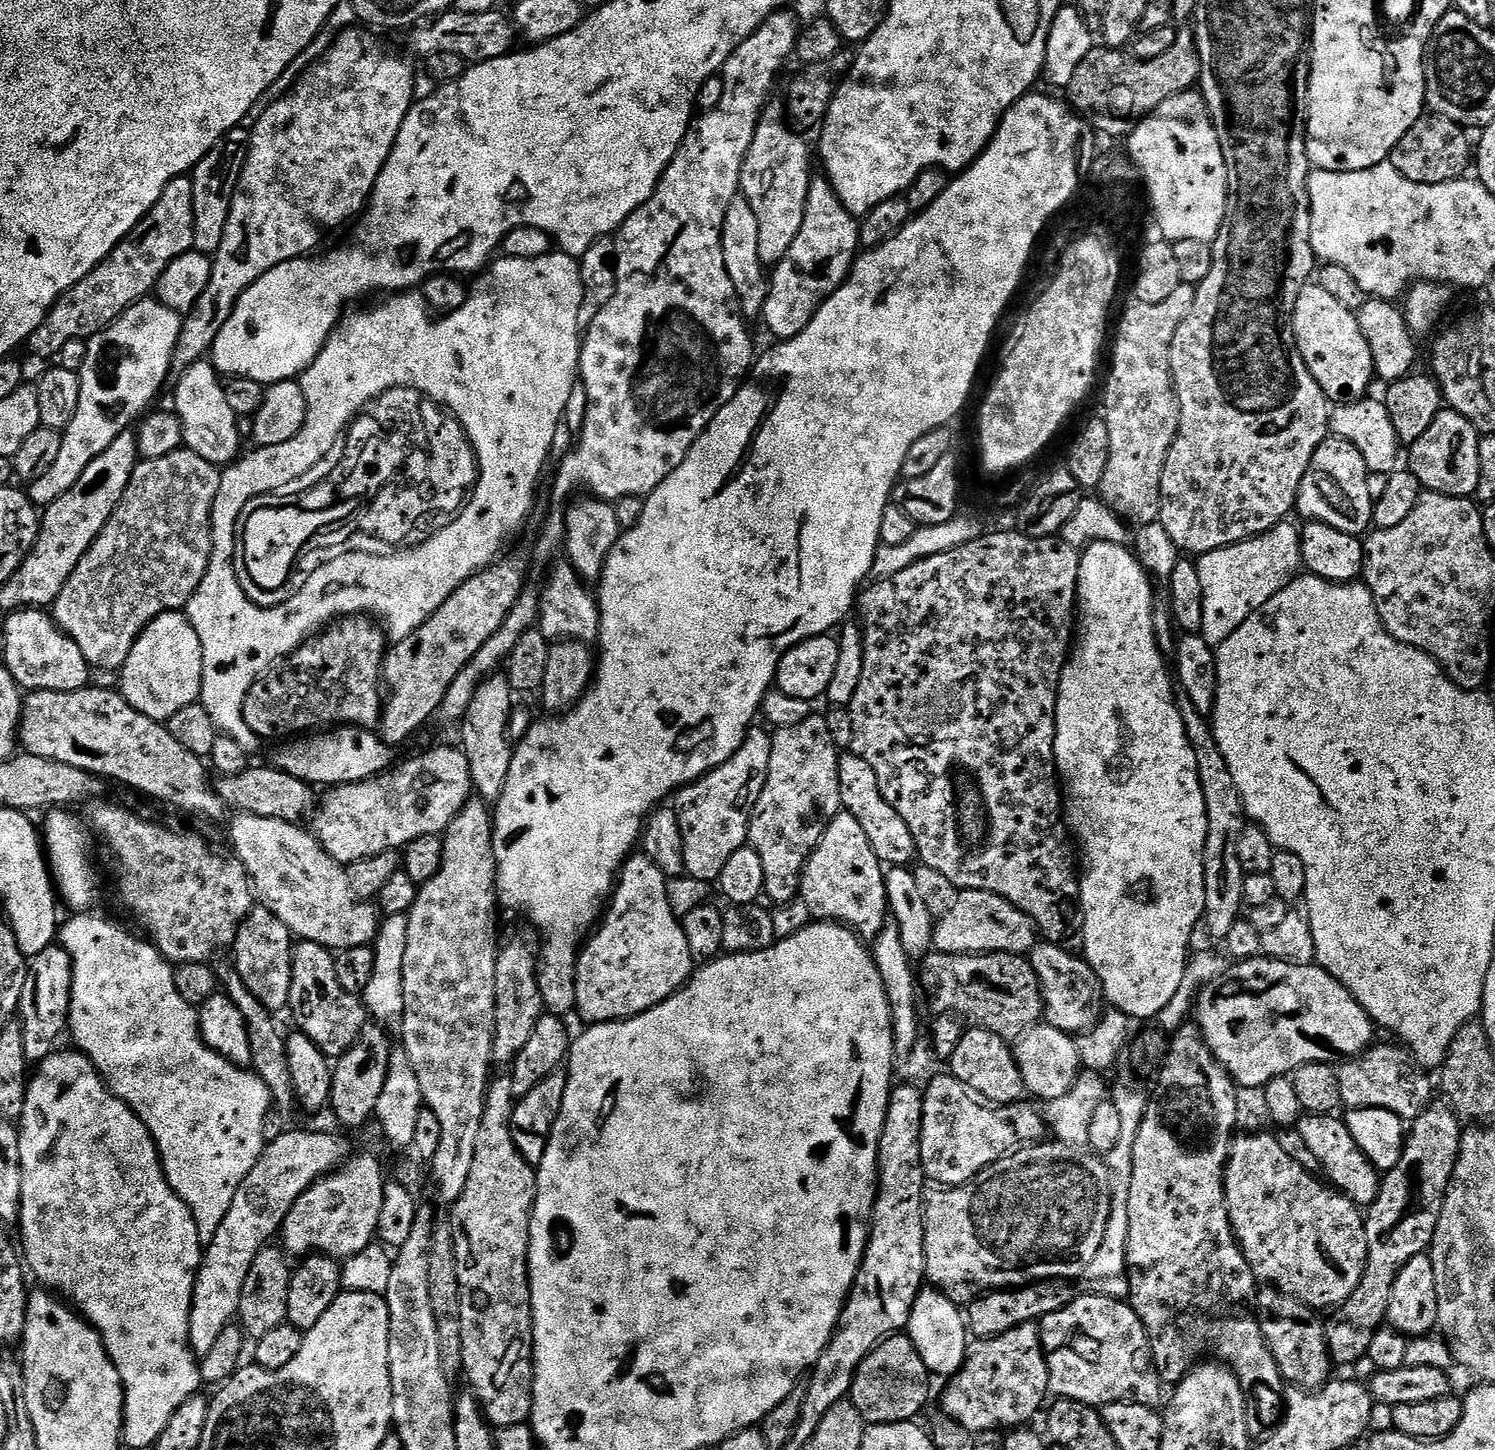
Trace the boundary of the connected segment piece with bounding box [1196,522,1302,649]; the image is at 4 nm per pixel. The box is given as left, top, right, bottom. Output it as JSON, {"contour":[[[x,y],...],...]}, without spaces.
{"contour":[[[1285,522],[1249,540],[1210,550],[1196,560],[1202,581],[1202,630],[1198,634],[1212,648],[1219,648],[1254,610],[1262,610],[1278,590],[1296,579],[1302,568],[1300,528]]]}

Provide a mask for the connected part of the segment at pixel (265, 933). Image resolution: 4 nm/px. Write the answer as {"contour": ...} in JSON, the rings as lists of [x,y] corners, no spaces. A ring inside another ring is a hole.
{"contour":[[[263,906],[253,907],[236,935],[234,967],[242,982],[246,982],[246,990],[250,990],[250,994],[254,994],[254,998],[258,998],[258,1002],[262,1002],[262,1006],[266,1006],[273,1014],[283,1013],[288,1006],[293,947],[294,937],[286,922]]]}

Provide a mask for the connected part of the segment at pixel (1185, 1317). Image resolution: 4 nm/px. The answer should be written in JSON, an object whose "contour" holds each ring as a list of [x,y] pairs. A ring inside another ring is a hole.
{"contour":[[[1185,1022],[1175,1029],[1166,1055],[1162,1061],[1164,1069],[1160,1072],[1160,1081],[1156,1084],[1156,1093],[1151,1093],[1148,1109],[1142,1118],[1142,1126],[1138,1126],[1138,1138],[1134,1138],[1131,1148],[1134,1150],[1134,1158],[1130,1162],[1132,1177],[1126,1181],[1128,1190],[1128,1246],[1126,1258],[1128,1266],[1128,1296],[1132,1309],[1138,1314],[1142,1326],[1148,1335],[1148,1345],[1152,1351],[1152,1365],[1156,1367],[1156,1374],[1160,1377],[1160,1383],[1164,1386],[1175,1386],[1205,1358],[1215,1358],[1219,1363],[1232,1369],[1232,1373],[1238,1378],[1238,1382],[1245,1389],[1250,1390],[1250,1408],[1254,1413],[1254,1420],[1271,1430],[1280,1423],[1286,1407],[1285,1379],[1278,1370],[1278,1362],[1274,1362],[1274,1354],[1266,1346],[1262,1338],[1260,1322],[1254,1311],[1254,1301],[1258,1291],[1258,1281],[1246,1262],[1243,1250],[1232,1233],[1232,1223],[1228,1217],[1228,1207],[1224,1197],[1224,1171],[1228,1168],[1228,1156],[1232,1152],[1232,1142],[1237,1135],[1236,1115],[1240,1112],[1240,1104],[1236,1101],[1237,1085],[1234,1083],[1228,1071],[1216,1060],[1207,1041],[1201,1035],[1201,1029],[1195,1023]]]}

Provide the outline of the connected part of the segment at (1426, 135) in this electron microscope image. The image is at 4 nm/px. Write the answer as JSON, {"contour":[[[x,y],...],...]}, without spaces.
{"contour":[[[1425,114],[1420,117],[1406,134],[1394,146],[1390,163],[1402,178],[1410,178],[1410,182],[1419,184],[1437,184],[1461,179],[1464,172],[1473,167],[1474,144],[1468,141],[1469,133],[1458,122],[1450,122],[1450,118],[1435,114]]]}

